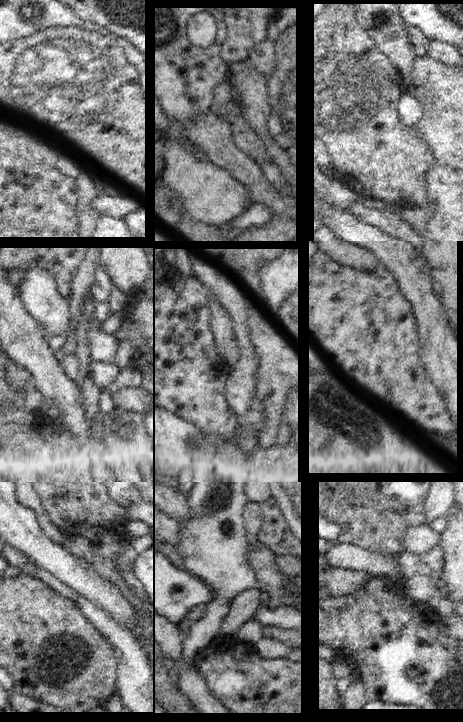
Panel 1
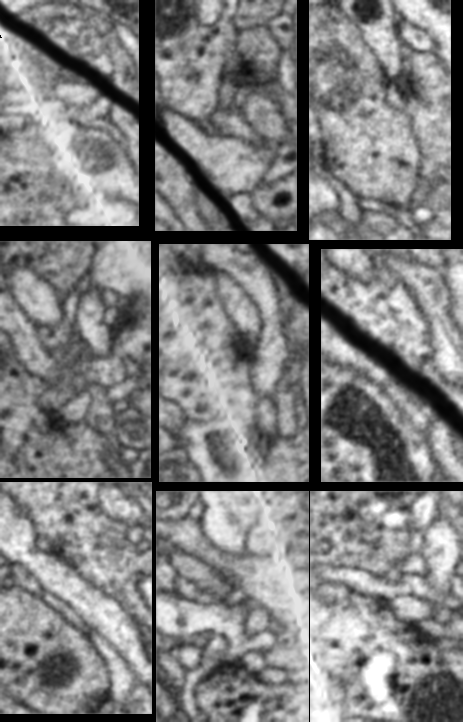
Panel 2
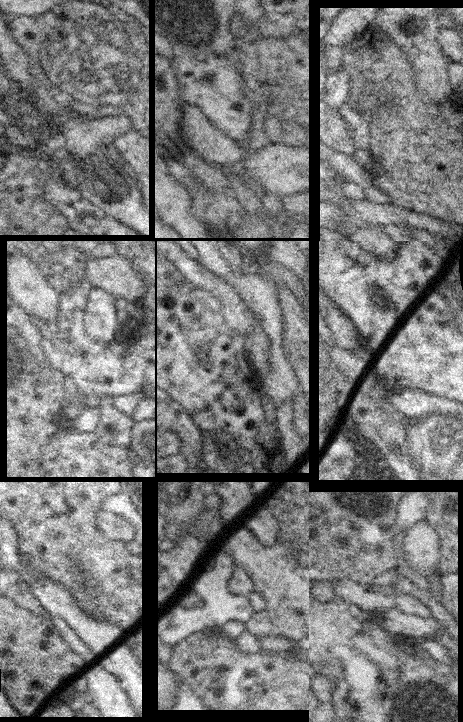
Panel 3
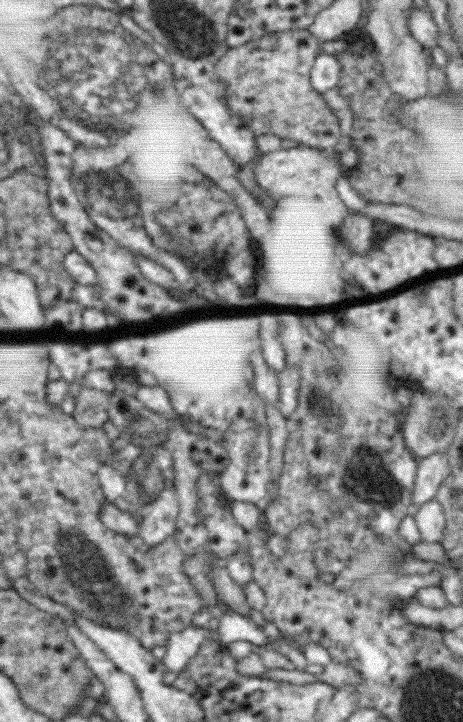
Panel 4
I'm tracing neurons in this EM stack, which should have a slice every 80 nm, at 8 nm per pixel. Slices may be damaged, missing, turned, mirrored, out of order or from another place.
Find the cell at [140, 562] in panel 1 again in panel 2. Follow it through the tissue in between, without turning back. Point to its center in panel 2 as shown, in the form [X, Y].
[176, 617]

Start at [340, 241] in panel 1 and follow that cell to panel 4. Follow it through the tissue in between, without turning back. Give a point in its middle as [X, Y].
[357, 231]

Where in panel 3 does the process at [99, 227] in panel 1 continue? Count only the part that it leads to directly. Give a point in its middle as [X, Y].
[119, 276]

